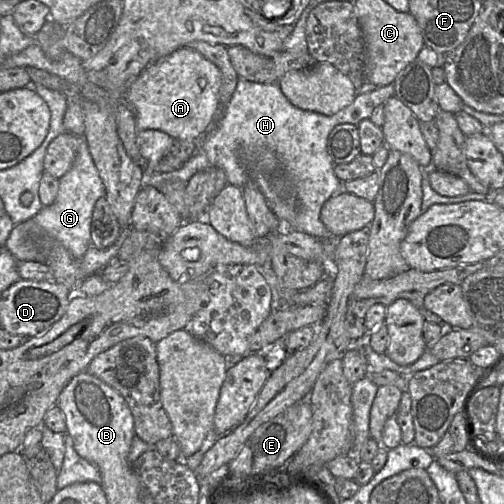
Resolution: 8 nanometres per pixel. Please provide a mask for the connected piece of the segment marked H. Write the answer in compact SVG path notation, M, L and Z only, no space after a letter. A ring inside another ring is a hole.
M239 79L236 89L224 111L224 115L217 125L201 138L200 151L208 159L209 165L222 170L230 185L243 188L248 184L249 159L259 158L259 155L272 154L278 161L277 175L282 182L282 187L287 195L295 195L298 199L298 210L291 230L305 232L316 238L331 236L321 221L321 210L324 203L333 195L346 192L344 184L334 174L334 163L327 151L327 138L331 130L338 124L350 123L358 125L363 119L369 119L373 110L383 105L394 96L393 84L379 87L368 93L356 95L354 101L337 113L327 116L313 111L307 111L294 106L283 94L279 83L257 83Z

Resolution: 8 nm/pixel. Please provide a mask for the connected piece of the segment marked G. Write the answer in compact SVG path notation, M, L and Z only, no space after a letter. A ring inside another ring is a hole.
M79 136L80 145L70 170L59 178L59 191L55 201L43 208L32 218L15 225L8 237L5 248L18 260L35 261L43 260L45 255L41 245L46 241L57 241L61 243L70 253L73 259L80 261L87 249L91 246L91 224L95 205L101 197L105 197L104 184L99 176L89 152L88 145L84 136Z

